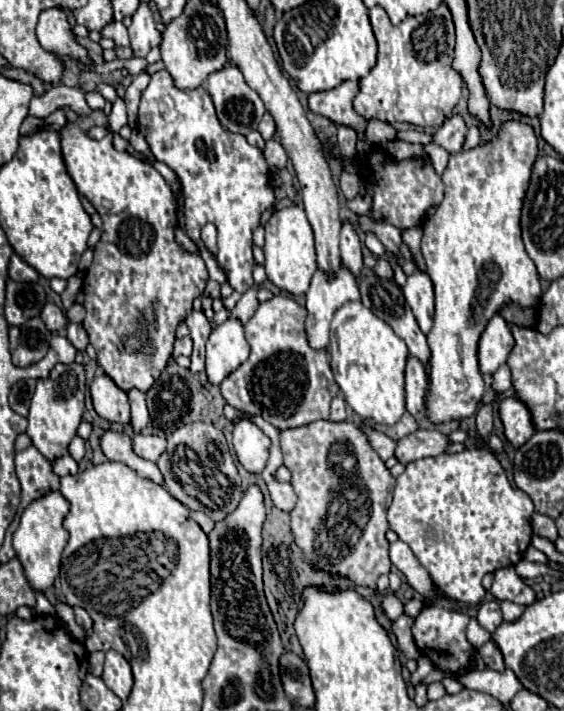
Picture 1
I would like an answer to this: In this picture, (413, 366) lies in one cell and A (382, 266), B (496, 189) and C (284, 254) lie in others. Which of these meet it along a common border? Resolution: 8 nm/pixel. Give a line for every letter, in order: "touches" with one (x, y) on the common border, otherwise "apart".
A: apart
B: touches (427, 391)
C: apart

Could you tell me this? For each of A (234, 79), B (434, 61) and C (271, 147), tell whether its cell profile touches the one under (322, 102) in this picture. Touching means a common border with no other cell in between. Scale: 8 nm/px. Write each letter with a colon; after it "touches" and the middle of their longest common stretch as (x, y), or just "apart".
A: apart
B: touches (352, 104)
C: apart

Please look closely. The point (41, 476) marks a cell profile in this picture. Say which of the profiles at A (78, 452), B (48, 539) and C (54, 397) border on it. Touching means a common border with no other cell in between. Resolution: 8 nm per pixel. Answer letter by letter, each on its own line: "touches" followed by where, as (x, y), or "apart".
A: apart
B: touches (39, 497)
C: touches (40, 452)

